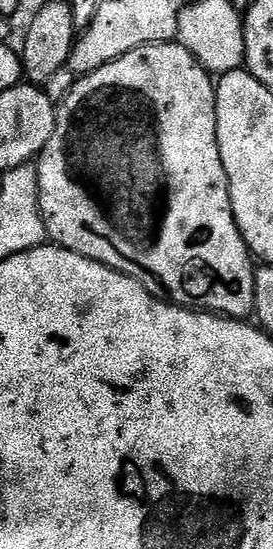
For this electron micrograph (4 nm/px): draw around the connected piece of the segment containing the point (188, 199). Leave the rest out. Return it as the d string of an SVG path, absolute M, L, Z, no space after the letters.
M152 42L135 48L111 64L103 64L95 72L78 77L71 92L60 99L57 106L57 123L51 140L47 140L35 162L39 180L39 204L45 221L45 233L48 241L64 250L87 256L112 270L123 272L139 284L147 287L154 285L153 278L161 281L166 290L168 301L191 310L203 310L211 314L220 314L226 318L245 320L253 314L255 304L255 259L249 252L249 246L237 227L237 221L231 208L231 192L227 172L219 152L217 139L217 92L214 79L205 70L187 47L180 42Z

